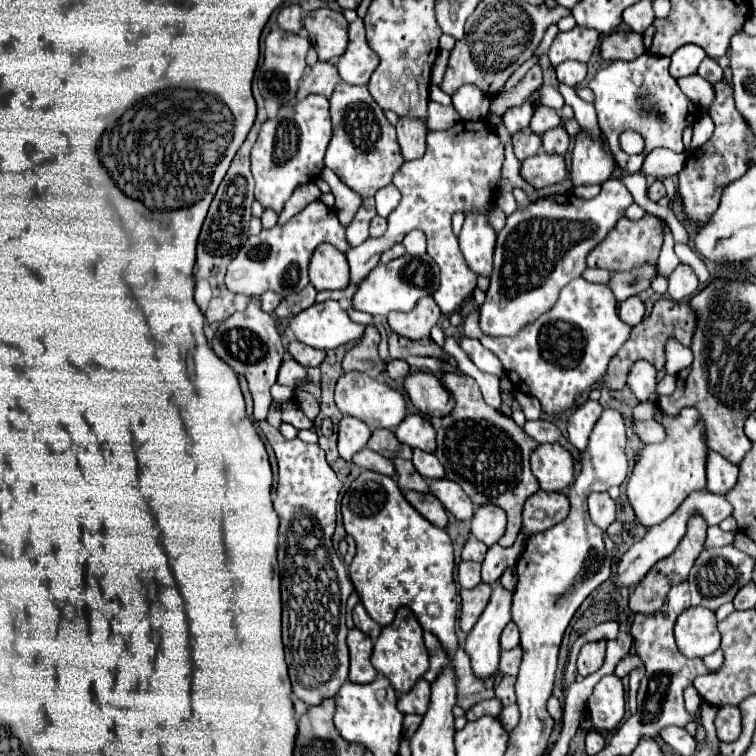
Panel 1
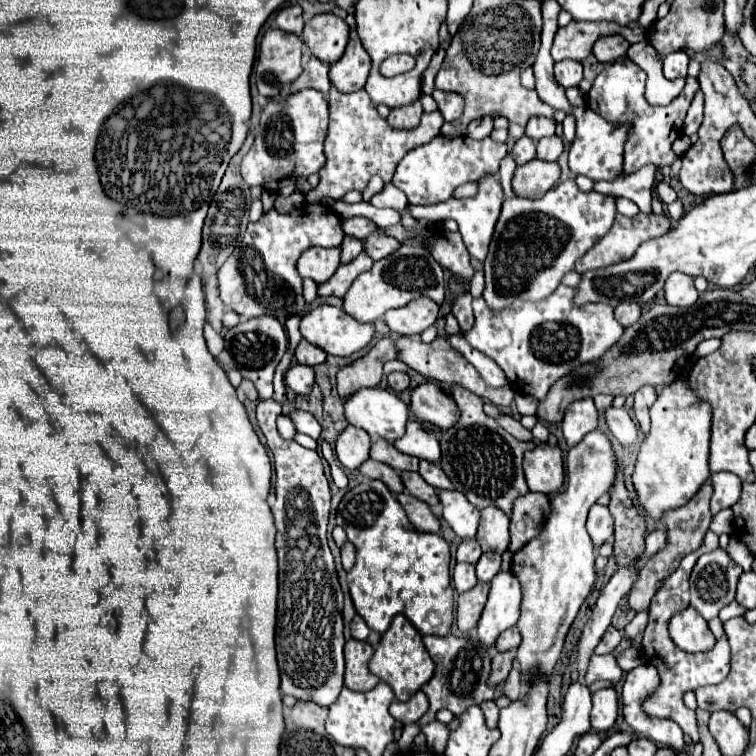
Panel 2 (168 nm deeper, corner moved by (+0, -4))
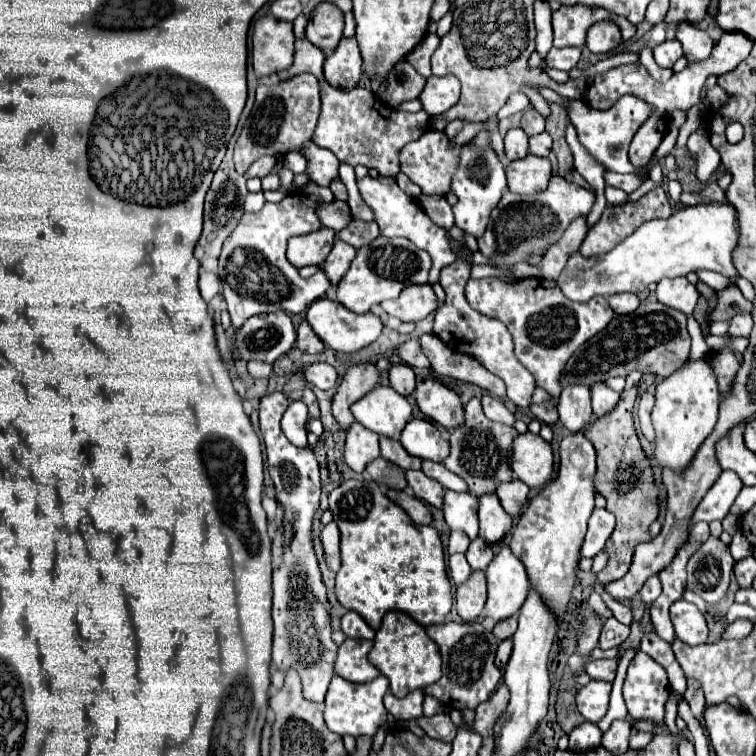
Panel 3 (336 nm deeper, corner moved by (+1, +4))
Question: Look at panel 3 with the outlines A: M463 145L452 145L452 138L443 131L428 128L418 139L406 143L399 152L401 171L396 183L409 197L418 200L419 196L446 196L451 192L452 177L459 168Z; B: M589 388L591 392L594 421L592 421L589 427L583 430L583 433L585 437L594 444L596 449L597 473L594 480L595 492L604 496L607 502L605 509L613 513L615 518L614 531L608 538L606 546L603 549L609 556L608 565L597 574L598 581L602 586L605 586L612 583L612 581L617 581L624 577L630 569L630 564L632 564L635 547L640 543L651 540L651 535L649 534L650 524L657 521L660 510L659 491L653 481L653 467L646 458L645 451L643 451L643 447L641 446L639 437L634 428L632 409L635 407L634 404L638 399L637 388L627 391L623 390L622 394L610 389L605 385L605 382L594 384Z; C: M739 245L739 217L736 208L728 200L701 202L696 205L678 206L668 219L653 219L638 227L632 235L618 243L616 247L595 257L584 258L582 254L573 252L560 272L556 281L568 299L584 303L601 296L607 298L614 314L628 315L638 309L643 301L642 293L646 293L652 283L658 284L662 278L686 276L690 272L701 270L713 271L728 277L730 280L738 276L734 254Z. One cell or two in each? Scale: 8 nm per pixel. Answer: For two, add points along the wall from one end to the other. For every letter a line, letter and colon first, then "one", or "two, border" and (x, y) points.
A: two, border (401, 172), (413, 182), (422, 193)
B: two, border (621, 394), (618, 403), (610, 412), (594, 417)
C: two, border (639, 295), (627, 291), (611, 294), (607, 298)

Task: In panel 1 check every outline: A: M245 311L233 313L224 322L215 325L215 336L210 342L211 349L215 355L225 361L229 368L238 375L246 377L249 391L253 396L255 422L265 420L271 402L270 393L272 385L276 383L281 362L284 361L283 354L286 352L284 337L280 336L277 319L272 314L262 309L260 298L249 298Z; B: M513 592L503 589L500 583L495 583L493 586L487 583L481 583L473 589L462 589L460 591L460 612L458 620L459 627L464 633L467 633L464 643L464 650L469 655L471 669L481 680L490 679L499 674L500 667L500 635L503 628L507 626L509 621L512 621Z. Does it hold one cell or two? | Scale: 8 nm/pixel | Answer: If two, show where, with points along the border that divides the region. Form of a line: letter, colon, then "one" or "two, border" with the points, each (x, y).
A: one
B: two, border (492, 586), (488, 602), (468, 634)

